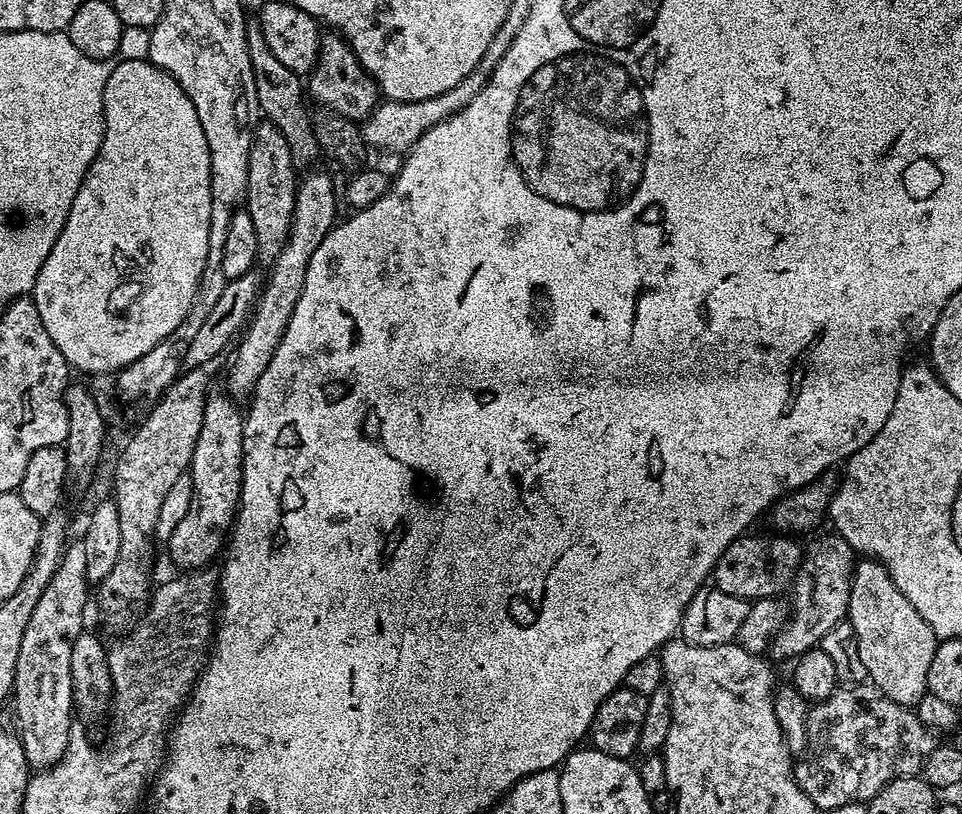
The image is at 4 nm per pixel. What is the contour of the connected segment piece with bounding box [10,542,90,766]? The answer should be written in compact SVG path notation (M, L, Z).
M80 542L69 543L22 634L10 703L16 707L15 727L32 766L55 764L63 756L74 727L70 650L72 643L86 628L84 607L88 604L88 587L90 581L86 574L84 545Z

